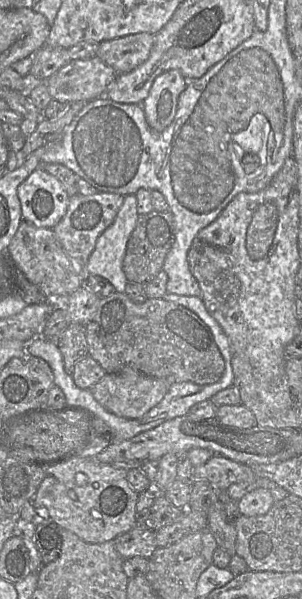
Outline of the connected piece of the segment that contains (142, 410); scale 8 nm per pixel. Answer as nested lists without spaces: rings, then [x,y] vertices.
[[[124,367],[115,373],[106,373],[89,390],[97,402],[118,417],[136,419],[142,417],[165,396],[170,384],[165,380],[147,376],[134,367]]]

